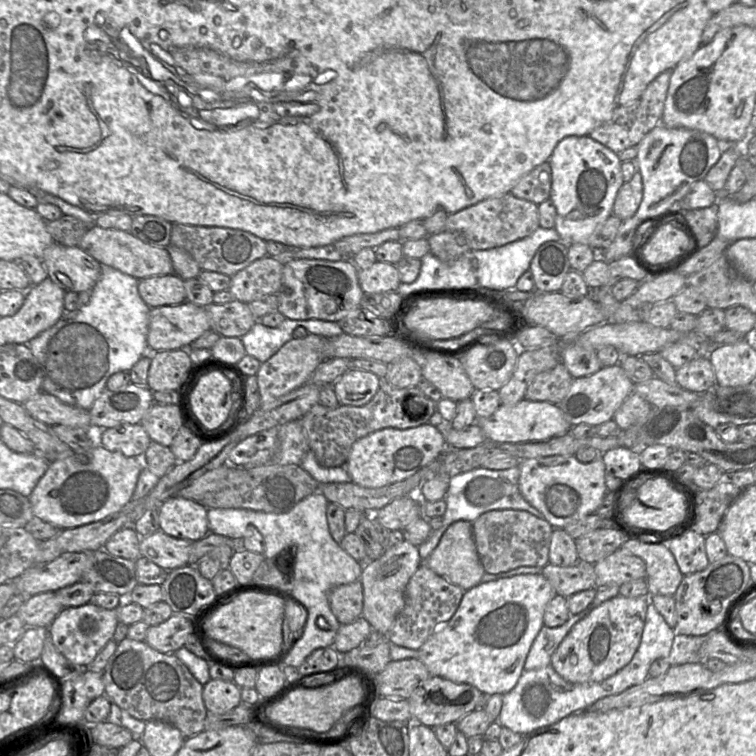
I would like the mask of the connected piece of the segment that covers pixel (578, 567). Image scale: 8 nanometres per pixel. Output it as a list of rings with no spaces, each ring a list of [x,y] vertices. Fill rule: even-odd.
[[[584,561],[567,567],[549,563],[543,567],[541,574],[550,582],[556,594],[566,598],[596,587],[594,565]]]

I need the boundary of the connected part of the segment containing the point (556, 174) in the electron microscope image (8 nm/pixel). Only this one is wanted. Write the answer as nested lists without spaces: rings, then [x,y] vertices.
[[[567,136],[554,148],[549,164],[551,190],[549,199],[556,209],[555,230],[564,243],[587,244],[592,233],[611,214],[616,195],[623,185],[621,160],[611,149],[590,136]]]

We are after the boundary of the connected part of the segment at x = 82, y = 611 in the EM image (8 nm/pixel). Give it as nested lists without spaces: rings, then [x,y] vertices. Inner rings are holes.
[[[89,602],[78,607],[63,608],[48,627],[48,638],[76,668],[86,668],[113,639],[118,623],[117,609],[104,609]]]

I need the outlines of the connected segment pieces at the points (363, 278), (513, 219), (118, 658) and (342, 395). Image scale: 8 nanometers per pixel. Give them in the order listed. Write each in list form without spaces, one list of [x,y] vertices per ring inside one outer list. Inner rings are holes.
[[[376,261],[367,269],[358,269],[358,283],[363,293],[394,292],[400,285],[400,277],[393,264]]]
[[[507,193],[492,197],[458,212],[448,214],[445,230],[463,236],[470,250],[500,247],[531,235],[539,225],[538,205]]]
[[[125,638],[118,643],[103,671],[105,695],[133,717],[149,721],[161,720],[177,727],[185,738],[205,729],[207,709],[203,701],[203,685],[175,653],[162,653],[145,641]]]
[[[349,369],[333,384],[340,405],[360,407],[377,393],[382,380],[371,372]]]

